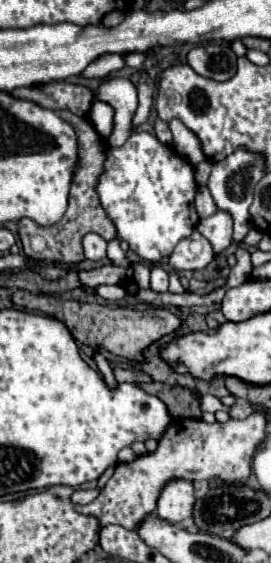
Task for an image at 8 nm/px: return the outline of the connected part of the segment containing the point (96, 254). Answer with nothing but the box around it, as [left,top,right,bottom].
[84,233,106,261]

